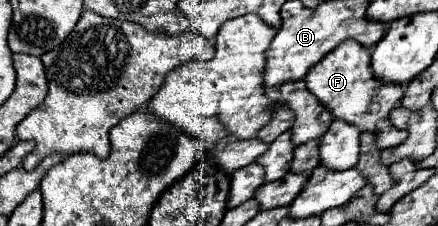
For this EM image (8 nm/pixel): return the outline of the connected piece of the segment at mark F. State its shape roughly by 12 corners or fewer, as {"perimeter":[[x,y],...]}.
{"perimeter":[[345,41],[305,77],[335,119],[377,133],[407,133],[389,123],[401,87],[369,79],[369,51]]}

